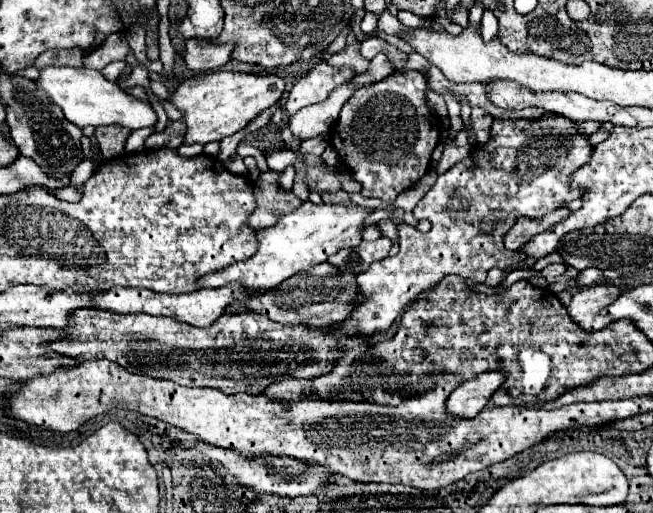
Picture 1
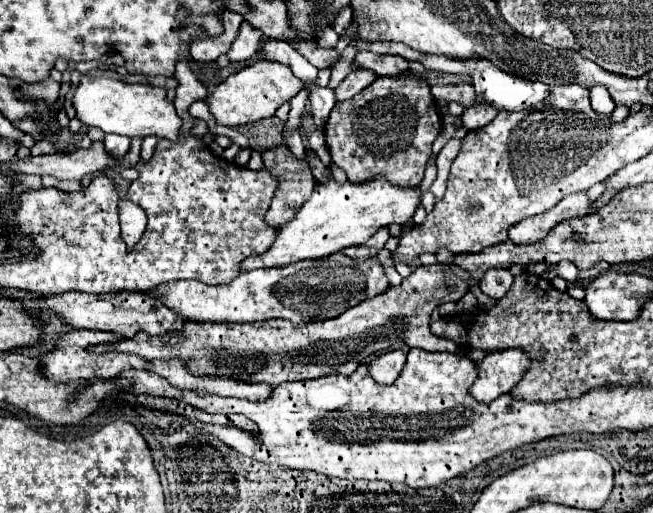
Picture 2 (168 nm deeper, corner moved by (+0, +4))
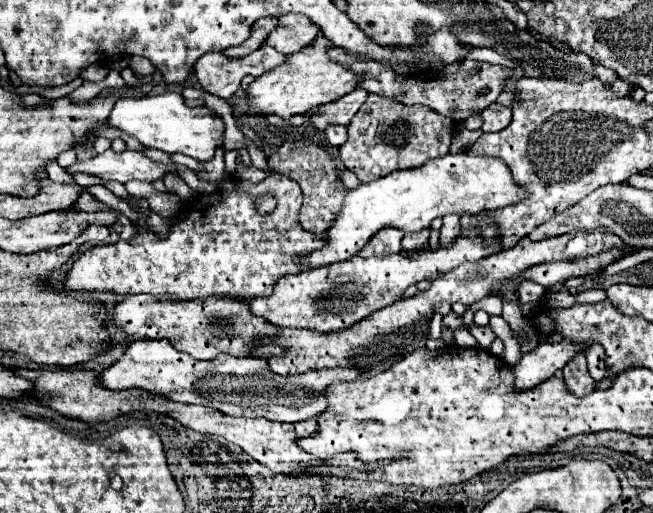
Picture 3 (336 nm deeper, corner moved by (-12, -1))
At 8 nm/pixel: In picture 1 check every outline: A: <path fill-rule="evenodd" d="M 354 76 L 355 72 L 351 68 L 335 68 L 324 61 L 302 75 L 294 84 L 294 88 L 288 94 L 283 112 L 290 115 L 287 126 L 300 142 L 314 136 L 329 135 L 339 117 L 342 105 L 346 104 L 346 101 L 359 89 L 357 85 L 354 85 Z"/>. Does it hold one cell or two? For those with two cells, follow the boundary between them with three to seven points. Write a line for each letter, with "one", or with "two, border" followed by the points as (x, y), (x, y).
A: two, border (352, 79), (346, 79), (340, 83), (322, 101), (305, 105), (290, 116)

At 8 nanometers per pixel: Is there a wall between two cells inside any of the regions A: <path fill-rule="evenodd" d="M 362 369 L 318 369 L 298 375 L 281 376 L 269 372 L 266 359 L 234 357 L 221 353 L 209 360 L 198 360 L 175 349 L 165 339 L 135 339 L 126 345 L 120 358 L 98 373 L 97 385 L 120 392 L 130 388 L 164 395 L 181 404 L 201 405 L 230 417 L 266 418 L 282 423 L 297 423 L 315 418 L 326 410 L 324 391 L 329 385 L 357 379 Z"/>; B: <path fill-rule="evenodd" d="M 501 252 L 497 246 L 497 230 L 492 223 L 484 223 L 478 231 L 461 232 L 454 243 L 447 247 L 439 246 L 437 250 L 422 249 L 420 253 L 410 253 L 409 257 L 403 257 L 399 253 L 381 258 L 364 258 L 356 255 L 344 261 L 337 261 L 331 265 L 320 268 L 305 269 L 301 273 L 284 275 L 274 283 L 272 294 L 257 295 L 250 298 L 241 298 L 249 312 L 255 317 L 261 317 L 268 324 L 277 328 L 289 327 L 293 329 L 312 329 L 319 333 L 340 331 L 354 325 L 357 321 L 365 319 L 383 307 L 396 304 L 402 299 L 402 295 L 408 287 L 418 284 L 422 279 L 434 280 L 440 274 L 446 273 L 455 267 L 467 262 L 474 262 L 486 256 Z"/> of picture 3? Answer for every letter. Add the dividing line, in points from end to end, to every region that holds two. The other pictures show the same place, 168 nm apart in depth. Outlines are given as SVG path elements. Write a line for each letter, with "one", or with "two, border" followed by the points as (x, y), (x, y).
A: one
B: one

